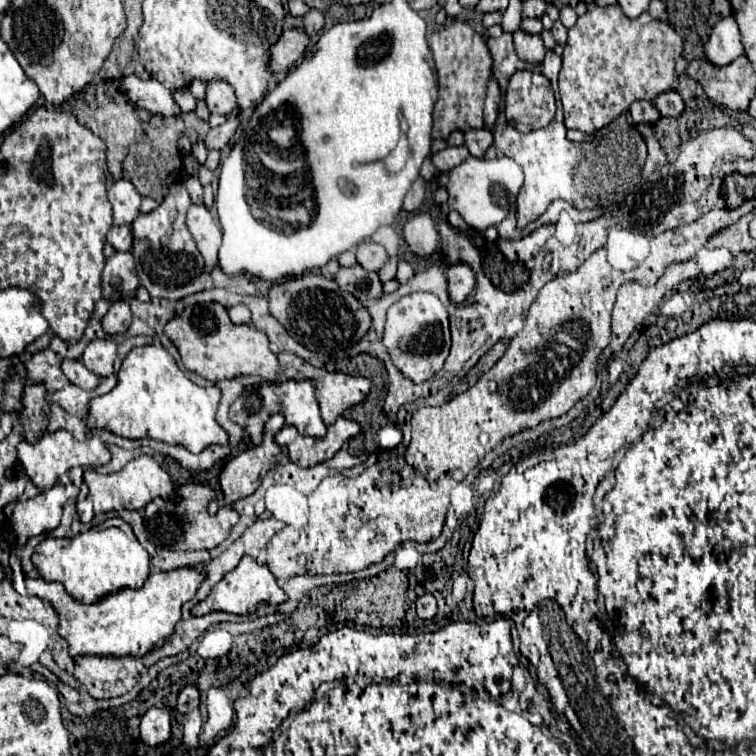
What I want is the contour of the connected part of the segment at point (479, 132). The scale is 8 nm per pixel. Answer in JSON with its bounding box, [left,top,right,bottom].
[464,129,492,157]

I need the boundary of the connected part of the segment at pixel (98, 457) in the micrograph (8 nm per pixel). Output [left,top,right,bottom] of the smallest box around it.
[18,431,110,489]

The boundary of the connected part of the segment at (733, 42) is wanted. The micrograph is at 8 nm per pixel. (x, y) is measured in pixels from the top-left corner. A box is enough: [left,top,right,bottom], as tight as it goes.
[704,15,744,67]

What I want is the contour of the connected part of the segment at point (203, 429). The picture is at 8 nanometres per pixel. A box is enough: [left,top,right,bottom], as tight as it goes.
[86,345,228,453]

